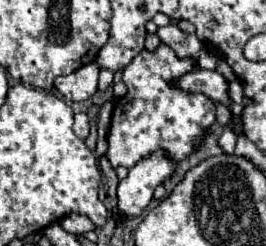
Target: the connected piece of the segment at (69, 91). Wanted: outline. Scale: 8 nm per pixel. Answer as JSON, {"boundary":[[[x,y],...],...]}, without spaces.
{"boundary":[[[96,63],[84,65],[70,75],[62,75],[54,79],[54,89],[64,95],[66,101],[86,101],[96,93],[98,87],[98,71]]]}

